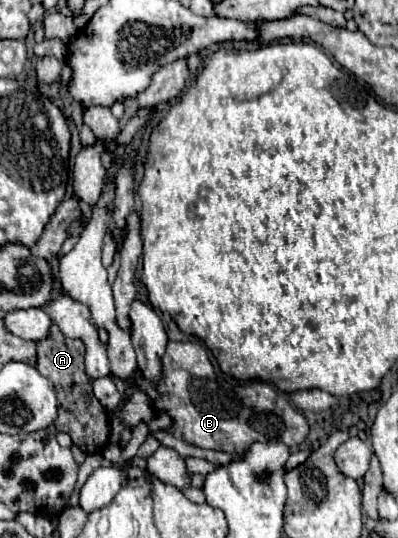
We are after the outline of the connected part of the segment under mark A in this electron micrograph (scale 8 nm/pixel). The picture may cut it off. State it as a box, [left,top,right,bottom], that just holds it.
[37,324,109,454]

